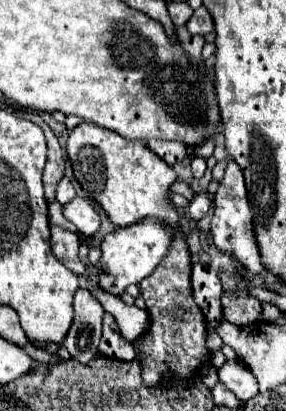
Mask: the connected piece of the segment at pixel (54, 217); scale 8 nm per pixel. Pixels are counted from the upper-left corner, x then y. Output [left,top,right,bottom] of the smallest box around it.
[48,201,77,232]

